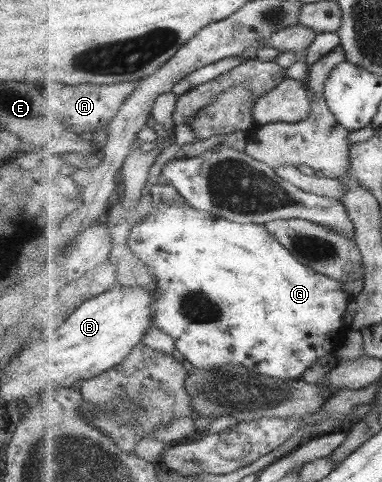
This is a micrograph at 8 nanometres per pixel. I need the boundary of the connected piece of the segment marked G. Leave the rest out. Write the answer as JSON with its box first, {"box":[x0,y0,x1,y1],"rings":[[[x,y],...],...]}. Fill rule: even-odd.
{"box":[131,203,356,379],"rings":[[[165,203],[135,227],[131,233],[131,250],[149,266],[149,270],[157,278],[157,284],[154,286],[159,289],[157,289],[157,301],[153,305],[154,327],[161,328],[166,334],[172,335],[177,342],[180,357],[202,370],[218,370],[227,364],[241,364],[254,372],[274,378],[303,379],[303,374],[317,361],[334,361],[337,348],[345,342],[345,338],[351,331],[346,324],[347,313],[349,313],[349,305],[355,301],[356,297],[348,294],[342,281],[321,274],[307,263],[301,262],[266,224],[231,221],[209,211],[199,210],[187,203]]]}

